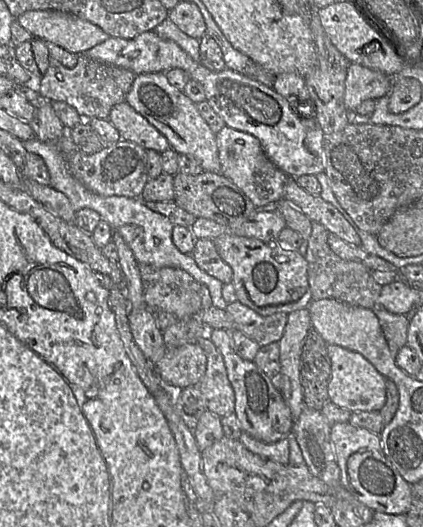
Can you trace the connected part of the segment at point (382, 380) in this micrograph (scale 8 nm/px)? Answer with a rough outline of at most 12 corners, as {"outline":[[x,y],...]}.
{"outline":[[327,345],[330,402],[380,411],[386,378],[360,353]]}

